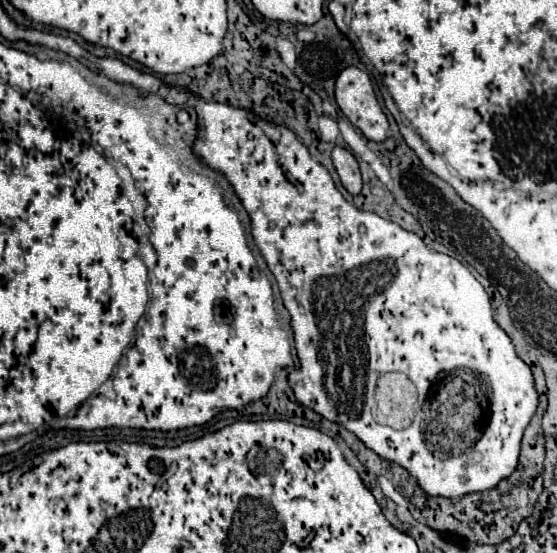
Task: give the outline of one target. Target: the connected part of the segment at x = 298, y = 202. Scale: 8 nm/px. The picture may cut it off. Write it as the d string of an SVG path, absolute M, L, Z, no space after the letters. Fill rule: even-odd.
M196 98L196 114L198 114L198 140L192 144L192 152L212 170L218 174L226 176L226 180L232 184L236 196L240 198L242 206L246 208L250 216L250 226L252 226L252 238L266 260L270 272L274 274L280 296L284 302L284 308L290 312L290 326L294 332L294 348L298 354L298 368L288 374L288 386L292 388L296 400L300 406L314 410L316 414L324 416L326 420L350 430L360 442L364 442L366 448L376 452L382 460L390 460L400 464L402 468L408 470L408 474L418 482L418 486L428 494L428 496L442 496L450 500L460 500L466 494L474 492L484 492L490 488L496 488L500 480L508 478L516 466L518 466L518 456L520 456L520 440L522 434L530 422L530 418L536 414L538 408L538 392L534 386L534 376L530 366L518 358L516 348L512 338L496 324L494 312L490 306L490 296L486 294L484 286L470 274L470 270L456 258L448 254L434 252L424 244L424 240L398 226L396 222L390 222L386 218L380 218L374 212L366 212L350 204L334 186L332 176L328 170L318 164L306 146L294 136L292 130L286 126L274 126L264 120L254 120L254 114L244 108L234 108L230 104L218 104L218 102L204 102ZM384 372L402 372L406 374L418 388L420 394L420 412L416 414L414 422L404 428L402 432L396 432L390 426L382 426L372 418L372 402L374 402L374 388L376 380Z

